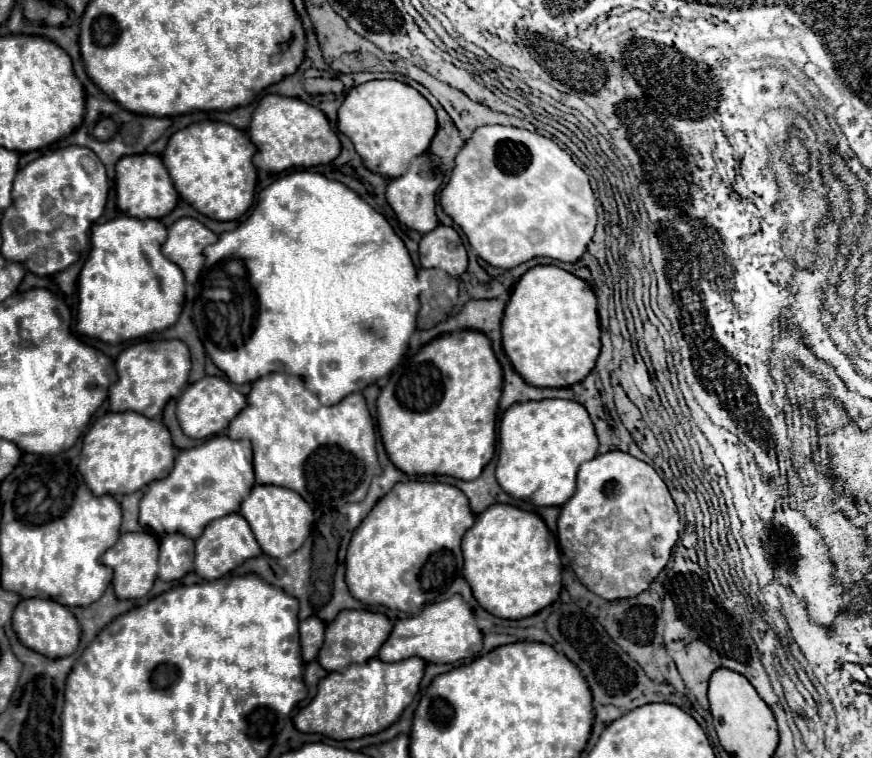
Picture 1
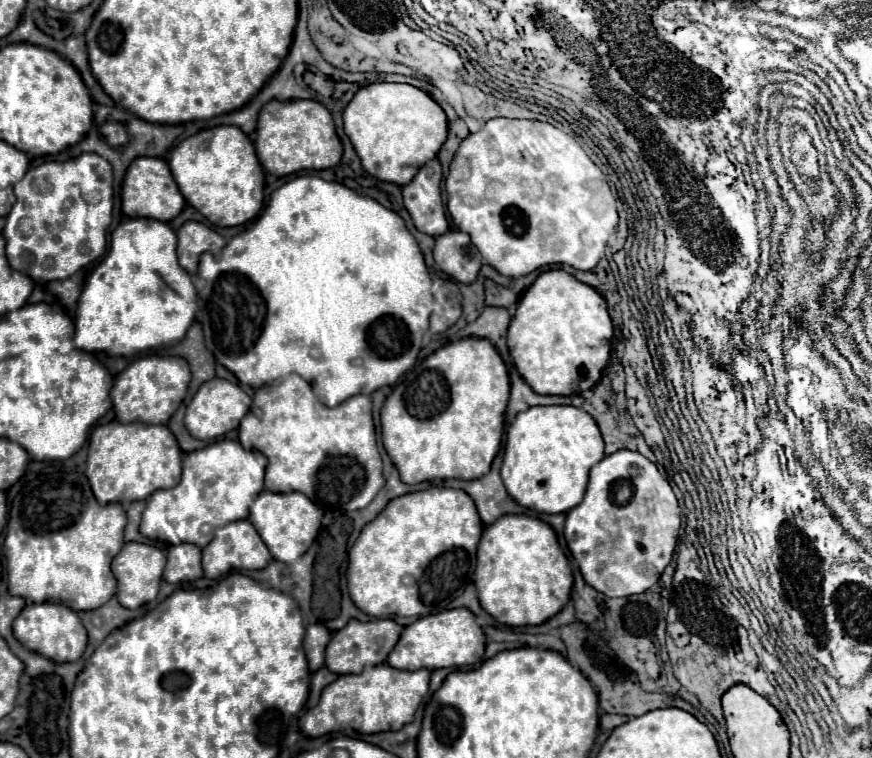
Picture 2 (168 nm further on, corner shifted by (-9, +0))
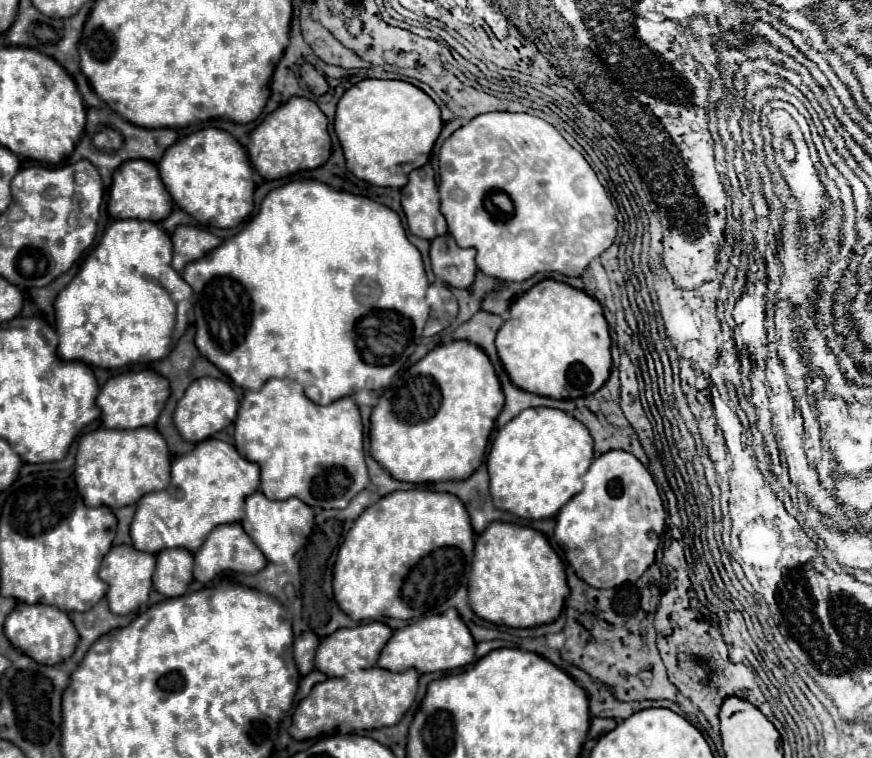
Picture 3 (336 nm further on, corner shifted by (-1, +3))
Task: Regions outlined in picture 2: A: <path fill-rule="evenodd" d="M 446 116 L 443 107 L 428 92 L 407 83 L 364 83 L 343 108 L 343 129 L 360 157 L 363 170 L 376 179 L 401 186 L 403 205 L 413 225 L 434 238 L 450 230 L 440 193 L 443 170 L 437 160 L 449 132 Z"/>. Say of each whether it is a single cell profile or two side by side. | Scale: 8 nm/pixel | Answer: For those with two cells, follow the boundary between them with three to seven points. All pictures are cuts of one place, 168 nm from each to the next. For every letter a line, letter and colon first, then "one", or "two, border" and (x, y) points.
A: two, border (436, 158), (428, 160), (409, 181), (401, 186)

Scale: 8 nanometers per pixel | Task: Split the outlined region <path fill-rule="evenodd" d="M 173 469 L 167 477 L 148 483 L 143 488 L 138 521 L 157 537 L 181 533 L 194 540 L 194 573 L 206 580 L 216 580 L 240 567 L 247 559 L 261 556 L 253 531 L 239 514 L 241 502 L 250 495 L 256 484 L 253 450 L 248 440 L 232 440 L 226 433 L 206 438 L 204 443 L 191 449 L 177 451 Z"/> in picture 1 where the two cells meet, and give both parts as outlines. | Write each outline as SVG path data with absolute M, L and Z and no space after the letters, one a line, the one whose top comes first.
M226 433L206 438L204 443L191 449L177 451L173 469L167 477L148 483L143 488L138 521L157 537L163 534L181 533L189 539L197 539L211 521L240 511L241 502L250 495L256 484L253 466L253 450L248 440L232 440Z
M231 513L211 521L202 535L194 539L194 573L206 580L216 580L229 574L240 567L247 559L261 556L259 547L253 531L251 531L247 520L238 513Z

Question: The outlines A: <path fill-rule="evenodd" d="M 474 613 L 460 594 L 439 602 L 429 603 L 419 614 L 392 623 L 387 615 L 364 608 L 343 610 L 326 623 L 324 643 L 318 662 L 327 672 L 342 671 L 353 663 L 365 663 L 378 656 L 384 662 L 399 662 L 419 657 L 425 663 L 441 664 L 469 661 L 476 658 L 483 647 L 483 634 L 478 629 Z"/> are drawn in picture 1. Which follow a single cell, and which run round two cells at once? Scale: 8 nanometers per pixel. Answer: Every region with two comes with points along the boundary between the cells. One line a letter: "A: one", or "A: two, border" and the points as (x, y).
A: two, border (393, 623), (384, 643), (378, 649), (378, 655)

